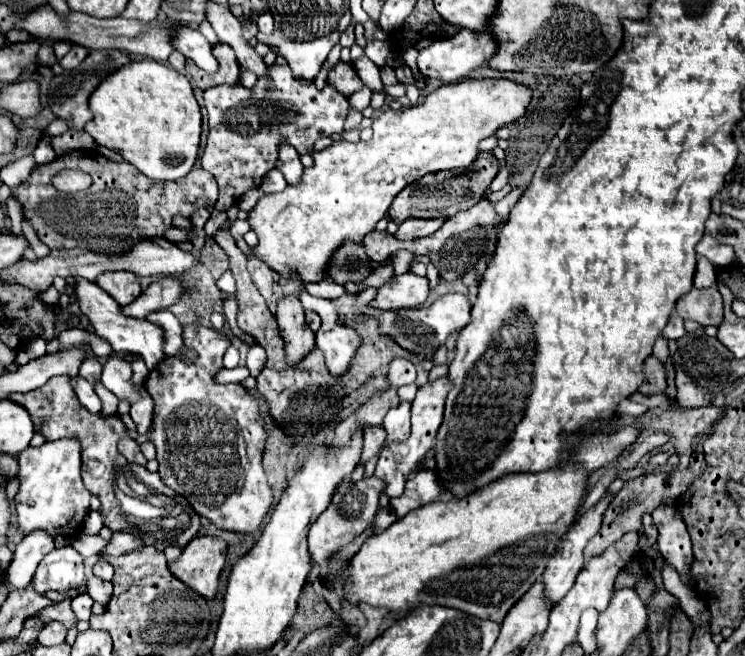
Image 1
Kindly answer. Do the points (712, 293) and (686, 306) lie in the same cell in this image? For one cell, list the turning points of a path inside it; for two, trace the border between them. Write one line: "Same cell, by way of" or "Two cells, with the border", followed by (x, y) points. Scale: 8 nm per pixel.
Same cell, by way of (700, 306)

